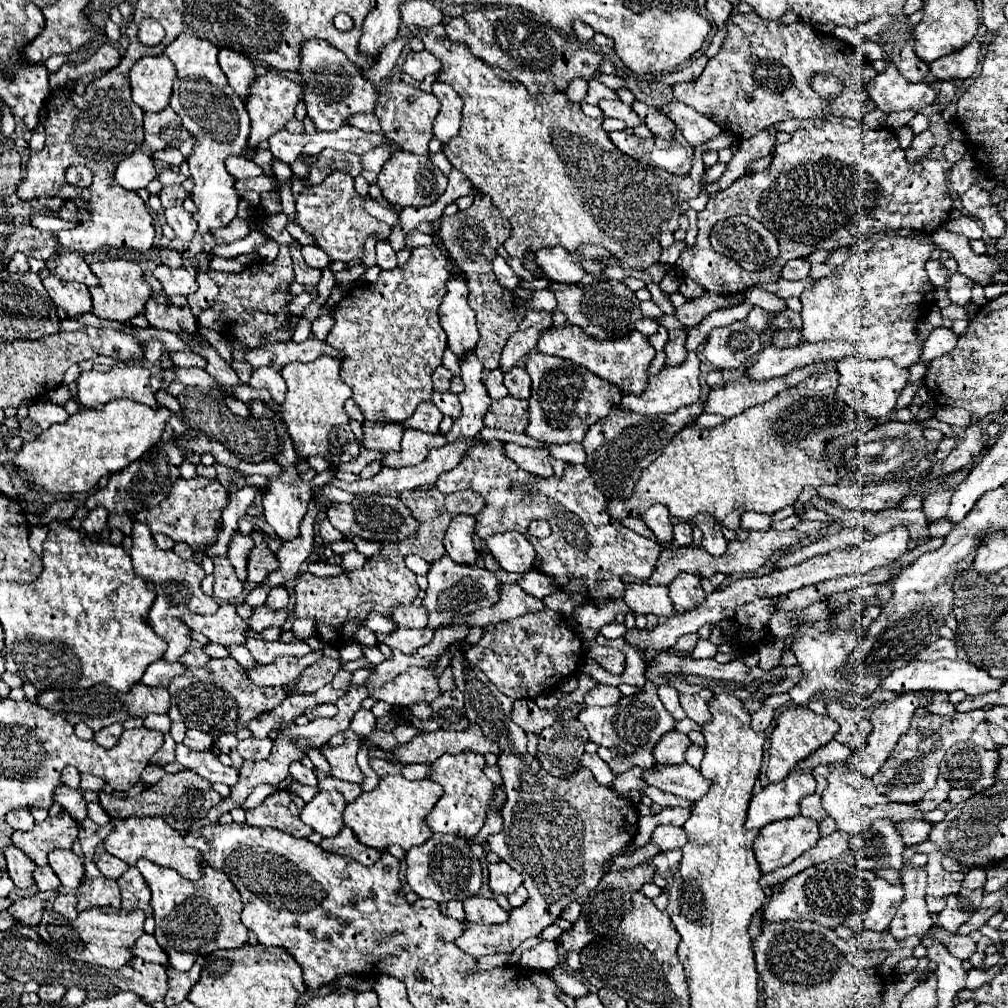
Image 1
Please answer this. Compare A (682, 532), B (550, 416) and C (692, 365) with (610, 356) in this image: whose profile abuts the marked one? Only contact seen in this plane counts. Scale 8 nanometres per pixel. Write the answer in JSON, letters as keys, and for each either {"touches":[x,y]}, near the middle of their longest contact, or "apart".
{"A":"apart","B":{"touches":[586,369]},"C":{"touches":[640,392]}}

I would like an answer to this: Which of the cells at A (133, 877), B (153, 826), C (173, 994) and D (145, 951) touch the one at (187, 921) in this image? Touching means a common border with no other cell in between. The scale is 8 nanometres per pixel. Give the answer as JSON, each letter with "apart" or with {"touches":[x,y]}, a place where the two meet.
{"A":{"touches":[148,887]},"B":{"touches":[172,869]},"C":{"touches":[183,971]},"D":{"touches":[161,948]}}

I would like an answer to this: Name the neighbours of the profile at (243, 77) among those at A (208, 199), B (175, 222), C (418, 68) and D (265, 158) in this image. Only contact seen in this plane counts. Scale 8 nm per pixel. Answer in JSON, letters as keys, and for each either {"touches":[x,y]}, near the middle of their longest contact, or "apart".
{"A":{"touches":[227,79]},"B":"apart","C":"apart","D":"apart"}

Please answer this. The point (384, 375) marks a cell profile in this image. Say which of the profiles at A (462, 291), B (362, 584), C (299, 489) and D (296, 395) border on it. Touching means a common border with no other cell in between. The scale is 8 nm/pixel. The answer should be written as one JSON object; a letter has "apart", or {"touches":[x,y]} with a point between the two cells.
{"A":{"touches":[441,305]},"B":"apart","C":"apart","D":{"touches":[344,381]}}

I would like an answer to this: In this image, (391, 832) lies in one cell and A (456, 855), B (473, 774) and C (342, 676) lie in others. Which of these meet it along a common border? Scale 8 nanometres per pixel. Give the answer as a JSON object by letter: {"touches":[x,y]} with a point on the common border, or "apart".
{"A":{"touches":[419,845]},"B":{"touches":[436,800]},"C":"apart"}

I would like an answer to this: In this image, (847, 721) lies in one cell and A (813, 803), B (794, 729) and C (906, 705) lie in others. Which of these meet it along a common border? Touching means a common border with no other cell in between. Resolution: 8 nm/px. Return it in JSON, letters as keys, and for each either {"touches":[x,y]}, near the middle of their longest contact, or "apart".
{"A":"apart","B":{"touches":[836,723]},"C":{"touches":[869,735]}}

